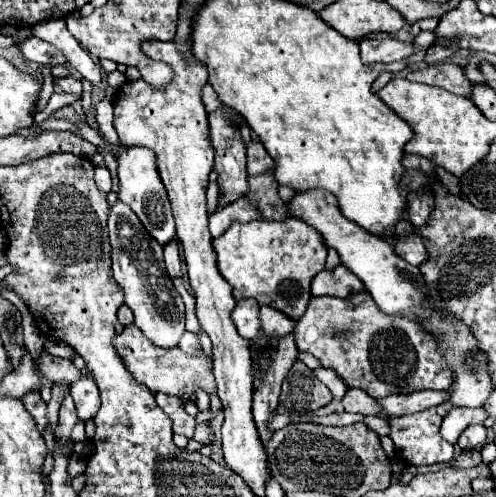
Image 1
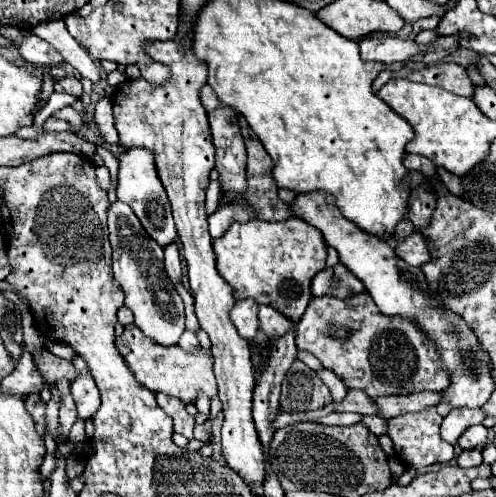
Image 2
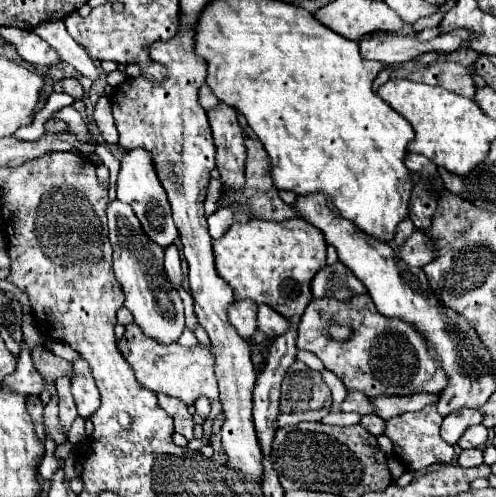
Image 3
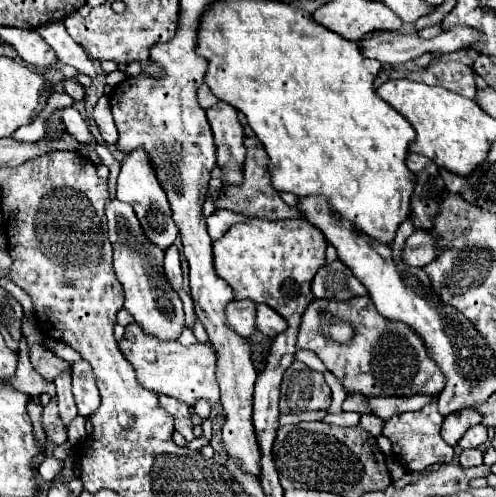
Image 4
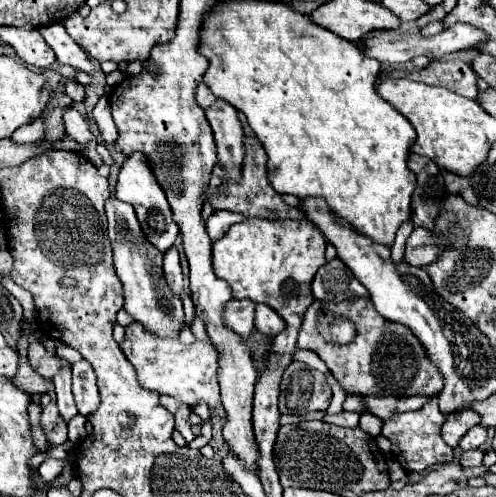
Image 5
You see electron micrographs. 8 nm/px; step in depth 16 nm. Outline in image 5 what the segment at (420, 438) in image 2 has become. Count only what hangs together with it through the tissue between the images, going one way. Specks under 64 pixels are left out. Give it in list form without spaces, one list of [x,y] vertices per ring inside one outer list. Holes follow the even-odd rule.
[[[432,398],[422,410],[396,414],[384,422],[382,436],[386,436],[392,442],[392,456],[402,464],[402,468],[406,468],[408,474],[422,472],[432,464],[447,464],[453,460],[453,449],[440,436],[444,420],[446,416],[438,410],[438,398]]]

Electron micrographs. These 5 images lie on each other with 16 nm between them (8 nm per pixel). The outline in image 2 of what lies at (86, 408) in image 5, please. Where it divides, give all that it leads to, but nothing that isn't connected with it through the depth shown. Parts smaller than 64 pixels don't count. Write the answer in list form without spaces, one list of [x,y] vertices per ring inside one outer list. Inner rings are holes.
[[[76,356],[76,360],[72,364],[80,372],[78,380],[72,382],[72,398],[74,398],[76,408],[78,408],[78,418],[90,420],[100,408],[100,394],[98,394],[96,382],[94,382],[86,362],[80,356]]]

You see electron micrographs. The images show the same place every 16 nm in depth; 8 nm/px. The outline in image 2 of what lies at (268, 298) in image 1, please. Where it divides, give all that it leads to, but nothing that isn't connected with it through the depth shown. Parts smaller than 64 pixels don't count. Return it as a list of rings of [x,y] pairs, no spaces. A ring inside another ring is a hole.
[[[300,218],[284,220],[284,222],[266,222],[266,220],[250,220],[246,224],[232,224],[220,238],[214,240],[214,252],[216,252],[216,266],[220,276],[234,288],[236,300],[254,298],[258,304],[266,304],[282,312],[292,322],[298,322],[312,298],[310,282],[326,266],[326,244],[322,234],[306,224]]]

